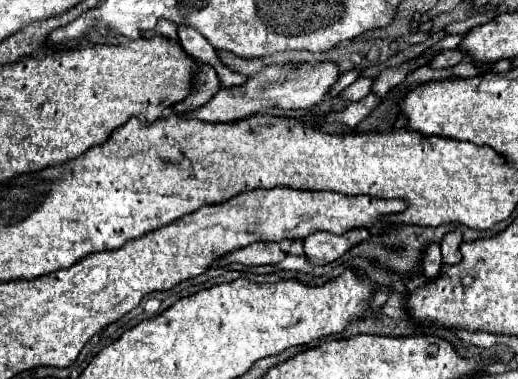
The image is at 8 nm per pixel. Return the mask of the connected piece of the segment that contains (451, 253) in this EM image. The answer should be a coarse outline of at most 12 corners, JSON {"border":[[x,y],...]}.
{"border":[[448,232],[442,242],[442,258],[446,264],[460,262],[462,232]]}

